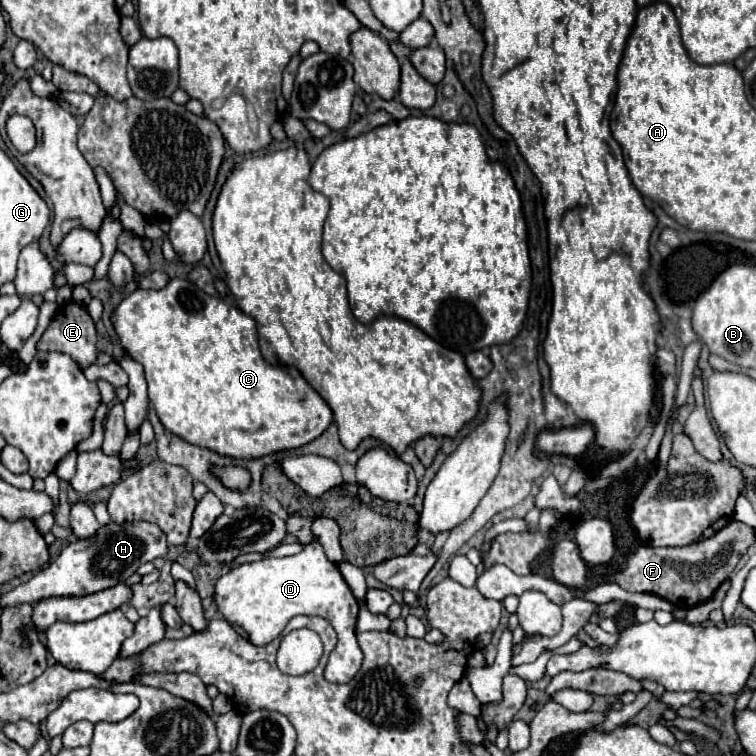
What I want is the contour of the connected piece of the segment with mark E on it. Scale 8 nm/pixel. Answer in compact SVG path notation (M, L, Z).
M75 301L63 305L45 329L37 349L67 353L81 365L81 369L93 365L97 359L97 333L85 307Z

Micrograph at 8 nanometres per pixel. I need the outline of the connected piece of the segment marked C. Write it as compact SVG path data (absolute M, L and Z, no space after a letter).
M175 277L175 279L169 281L169 285L165 285L163 289L157 289L157 291L147 291L147 289L133 291L131 295L127 295L115 307L111 321L113 321L115 333L119 335L119 343L121 343L123 351L131 359L135 359L137 363L141 363L143 369L145 369L149 403L155 407L161 425L165 429L169 429L173 435L177 435L177 437L181 437L181 439L185 439L185 441L189 441L193 445L199 445L199 447L211 449L211 451L215 451L219 455L227 455L227 457L235 457L235 459L257 459L257 457L265 457L265 455L271 455L271 453L277 453L277 451L287 451L287 449L297 449L301 445L307 445L309 441L313 441L313 437L319 437L331 425L331 421L333 421L333 413L331 413L329 405L303 379L303 375L297 369L289 369L285 365L269 365L263 359L263 355L259 351L259 343L257 343L257 325L255 325L255 321L249 315L245 315L237 307L227 305L219 297L207 295L195 283L191 283L189 279Z

